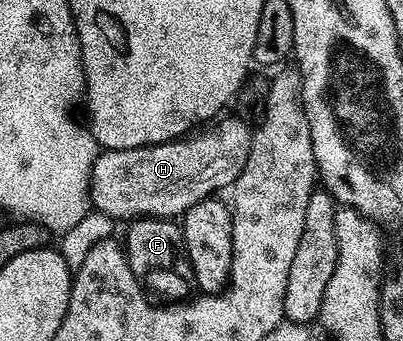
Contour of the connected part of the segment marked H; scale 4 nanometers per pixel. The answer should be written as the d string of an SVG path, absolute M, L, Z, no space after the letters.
M224 116L215 123L220 125L207 127L212 129L204 133L196 132L177 141L166 141L164 145L140 149L103 149L91 172L93 209L119 223L127 223L137 217L175 219L197 202L218 194L218 189L230 190L245 167L245 159L249 159L253 132L244 118L230 116Z

